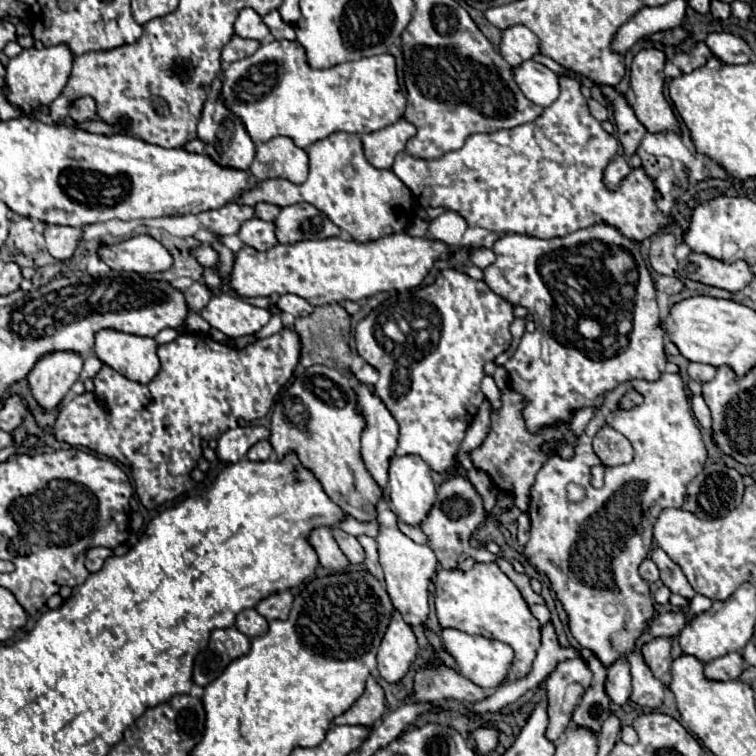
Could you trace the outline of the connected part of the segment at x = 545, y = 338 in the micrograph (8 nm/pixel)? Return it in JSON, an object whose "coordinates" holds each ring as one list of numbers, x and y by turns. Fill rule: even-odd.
{"coordinates":[[596,223,566,237,552,239,506,233,494,243,492,251,496,261,484,269,484,283,494,293,496,289,502,289,502,295,508,301,514,305,526,305,532,311,536,301,548,303,546,317,542,319,544,329,536,333,524,333,514,355,504,363,504,369,510,375,510,389,520,393,524,399,522,415,530,433,538,435,544,427,568,423,574,413,584,407,600,409,606,393,624,381,660,379,660,367,664,371,666,355,662,343,664,333,658,329,660,315,654,283,634,241,624,237,616,227]]}

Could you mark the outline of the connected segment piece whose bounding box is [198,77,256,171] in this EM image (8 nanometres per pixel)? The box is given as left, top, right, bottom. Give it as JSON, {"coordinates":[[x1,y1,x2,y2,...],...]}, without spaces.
{"coordinates":[[220,77,214,79,212,83,212,93,202,109,202,117,198,121,198,139,204,141,206,149,204,153,214,159,218,165,222,167,230,167,230,169,240,169,240,171,248,171,248,167,252,165,254,157,256,157,256,149,254,143,250,141,250,135,246,133,242,121,238,121,238,117,234,117,224,105,222,101,218,101,218,89,220,89]]}

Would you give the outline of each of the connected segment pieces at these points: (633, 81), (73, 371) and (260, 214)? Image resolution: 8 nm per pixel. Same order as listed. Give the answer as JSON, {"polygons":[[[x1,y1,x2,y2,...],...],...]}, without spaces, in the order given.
{"polygons":[[[642,49,634,61,632,61,632,67,630,67,630,87,634,91,634,97,636,97,636,103,634,103,634,113,638,117,638,121,650,131,650,133,670,133,674,131,676,135,682,133,680,131,680,125,678,125,678,119,672,111,672,107,666,103,664,99,664,63,666,63,666,57,662,51,658,49]],[[50,353,30,371,28,385,34,401,44,411,54,411,82,371,82,357,76,353]],[[258,203,254,209,256,209,256,217,262,221,274,221,280,213,280,207,272,203]]]}

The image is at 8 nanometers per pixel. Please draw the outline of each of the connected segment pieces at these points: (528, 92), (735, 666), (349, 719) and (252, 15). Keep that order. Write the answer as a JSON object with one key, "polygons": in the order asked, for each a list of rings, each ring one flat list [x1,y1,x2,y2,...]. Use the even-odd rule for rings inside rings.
{"polygons":[[[524,61,518,69,514,69,514,79,522,93,540,107,550,107,560,95,558,75,542,63]],[[728,653,724,657,706,663,704,675,710,681,730,681,730,679,738,679,742,669,744,669,744,661,740,653]],[[368,677,366,689,362,697,340,717,334,717,334,725,362,725,362,727,372,727,386,711,386,699,382,687]],[[242,9,236,23,234,23,236,35,244,39,256,39,256,41,270,41,270,31,266,29,262,17,254,9]]]}

